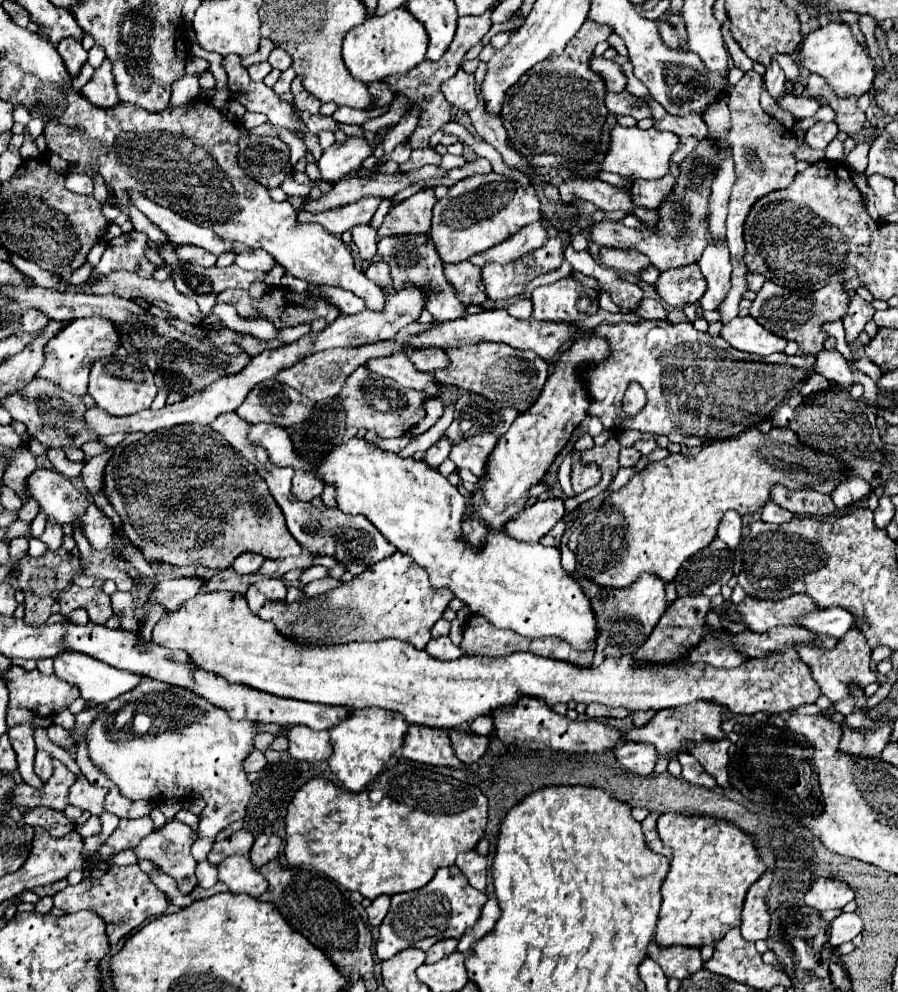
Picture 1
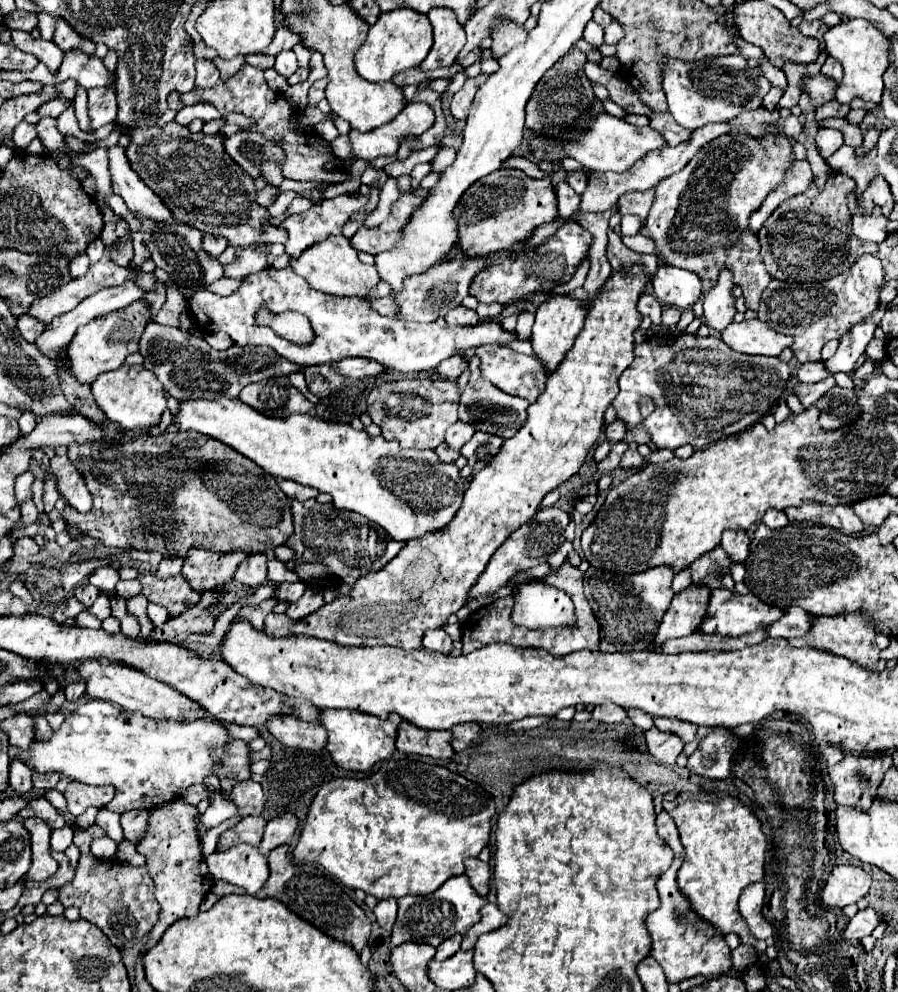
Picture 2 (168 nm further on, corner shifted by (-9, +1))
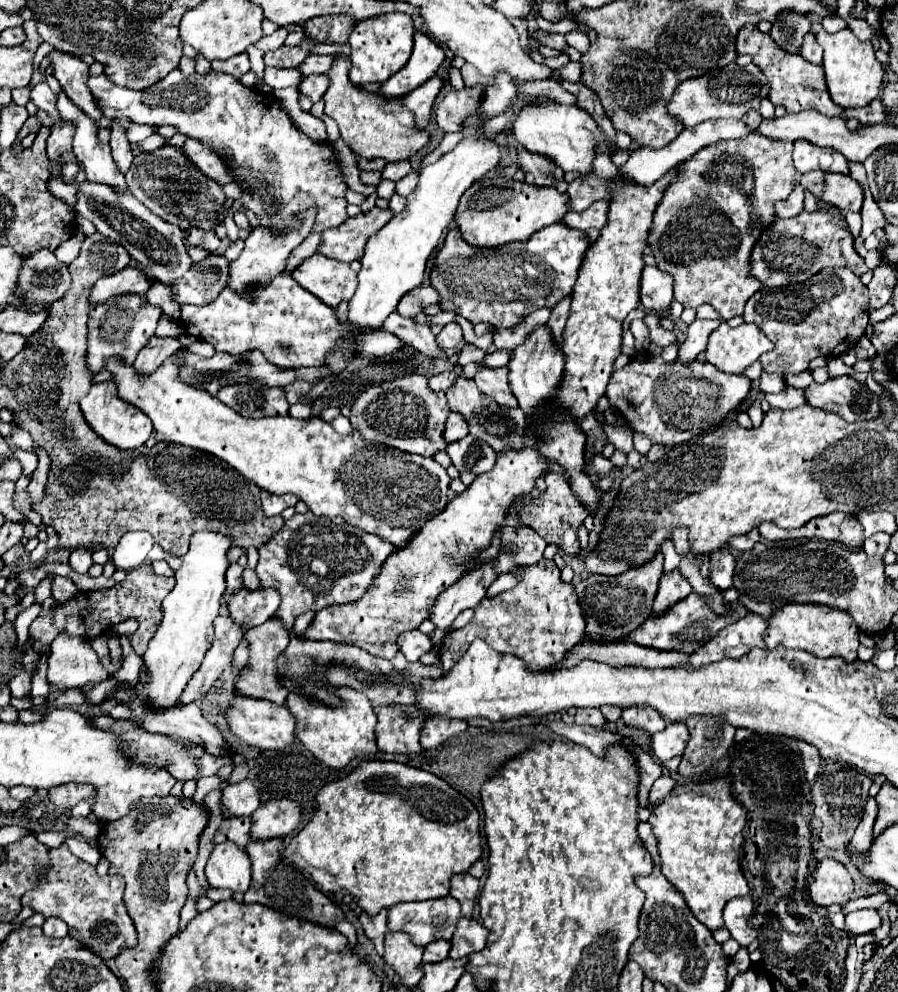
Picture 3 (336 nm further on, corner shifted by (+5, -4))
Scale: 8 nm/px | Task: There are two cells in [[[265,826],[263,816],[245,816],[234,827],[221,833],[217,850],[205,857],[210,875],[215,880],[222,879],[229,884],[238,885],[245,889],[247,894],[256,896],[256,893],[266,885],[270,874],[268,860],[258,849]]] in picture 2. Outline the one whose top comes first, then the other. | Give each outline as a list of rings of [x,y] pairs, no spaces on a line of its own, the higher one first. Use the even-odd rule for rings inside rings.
[[[245,816],[234,827],[221,833],[217,851],[227,851],[235,845],[249,844],[258,847],[262,841],[266,822],[263,816]]]
[[[249,844],[235,845],[227,851],[214,851],[205,857],[208,871],[215,880],[238,885],[249,895],[263,889],[269,879],[268,860],[258,847]]]

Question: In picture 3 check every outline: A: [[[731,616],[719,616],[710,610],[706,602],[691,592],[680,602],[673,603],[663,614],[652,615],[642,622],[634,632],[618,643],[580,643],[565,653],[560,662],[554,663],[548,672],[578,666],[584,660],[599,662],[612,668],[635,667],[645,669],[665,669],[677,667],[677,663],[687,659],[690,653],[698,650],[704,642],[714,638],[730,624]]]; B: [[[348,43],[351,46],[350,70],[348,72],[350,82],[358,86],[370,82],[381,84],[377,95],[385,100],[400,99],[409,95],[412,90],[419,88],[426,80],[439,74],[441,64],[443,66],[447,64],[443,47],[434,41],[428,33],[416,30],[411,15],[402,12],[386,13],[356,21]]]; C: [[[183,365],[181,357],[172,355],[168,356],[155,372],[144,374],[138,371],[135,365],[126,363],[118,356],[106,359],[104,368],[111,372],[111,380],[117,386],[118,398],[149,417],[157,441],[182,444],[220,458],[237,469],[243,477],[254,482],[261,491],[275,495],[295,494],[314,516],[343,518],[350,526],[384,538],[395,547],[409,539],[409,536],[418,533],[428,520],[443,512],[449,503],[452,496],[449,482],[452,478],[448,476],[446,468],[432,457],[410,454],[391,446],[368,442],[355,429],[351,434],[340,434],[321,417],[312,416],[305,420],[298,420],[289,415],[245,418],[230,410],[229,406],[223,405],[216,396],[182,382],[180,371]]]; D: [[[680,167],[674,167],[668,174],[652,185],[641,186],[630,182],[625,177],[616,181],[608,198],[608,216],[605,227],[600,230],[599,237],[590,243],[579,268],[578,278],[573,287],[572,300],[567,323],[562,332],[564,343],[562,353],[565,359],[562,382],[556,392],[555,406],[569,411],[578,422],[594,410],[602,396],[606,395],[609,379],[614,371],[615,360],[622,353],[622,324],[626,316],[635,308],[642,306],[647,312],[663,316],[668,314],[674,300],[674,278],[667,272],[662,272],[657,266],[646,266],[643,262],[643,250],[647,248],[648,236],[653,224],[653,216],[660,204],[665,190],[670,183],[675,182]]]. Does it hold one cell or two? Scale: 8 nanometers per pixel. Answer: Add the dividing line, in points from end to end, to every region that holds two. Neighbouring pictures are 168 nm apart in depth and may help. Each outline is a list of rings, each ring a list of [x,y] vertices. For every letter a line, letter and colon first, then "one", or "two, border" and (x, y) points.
A: two, border (618, 643), (633, 642), (646, 648), (681, 651), (688, 654)
B: two, border (416, 30), (413, 34), (413, 45), (406, 64), (381, 84)
C: one
D: two, border (645, 266), (641, 270), (639, 279), (639, 303), (641, 305)

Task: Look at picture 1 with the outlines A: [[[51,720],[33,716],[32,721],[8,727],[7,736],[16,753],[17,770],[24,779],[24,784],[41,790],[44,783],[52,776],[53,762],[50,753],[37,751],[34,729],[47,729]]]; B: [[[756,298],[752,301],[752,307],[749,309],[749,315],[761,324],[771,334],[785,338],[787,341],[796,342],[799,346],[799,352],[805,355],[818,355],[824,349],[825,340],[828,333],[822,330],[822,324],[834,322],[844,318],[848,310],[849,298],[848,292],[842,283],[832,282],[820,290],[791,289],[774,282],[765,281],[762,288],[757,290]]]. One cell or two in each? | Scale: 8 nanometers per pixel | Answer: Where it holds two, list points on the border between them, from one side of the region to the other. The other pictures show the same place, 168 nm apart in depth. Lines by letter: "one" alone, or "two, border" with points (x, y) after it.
A: two, border (36, 750), (32, 768), (33, 772), (43, 783)
B: one

